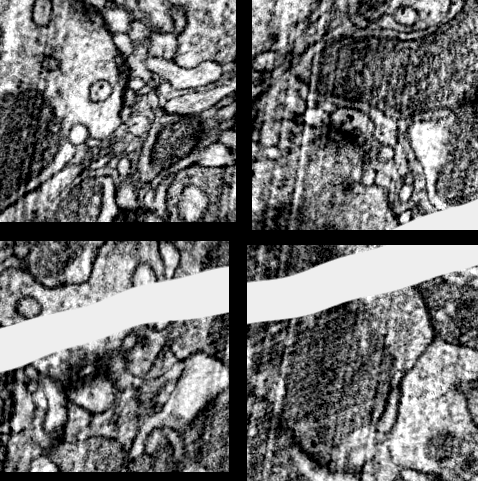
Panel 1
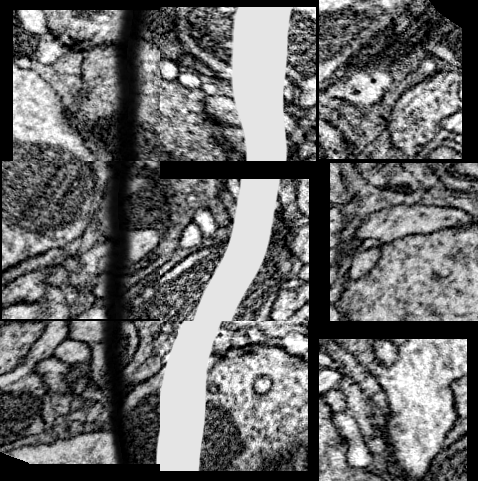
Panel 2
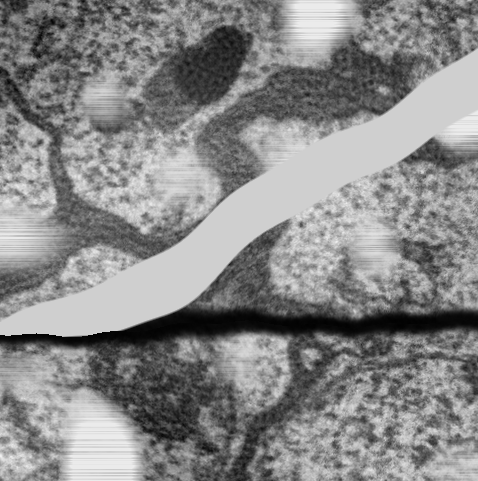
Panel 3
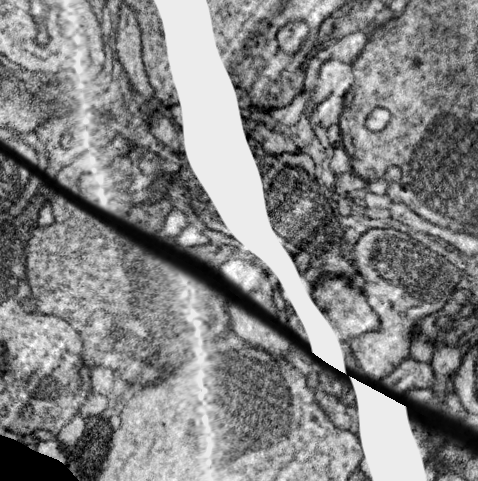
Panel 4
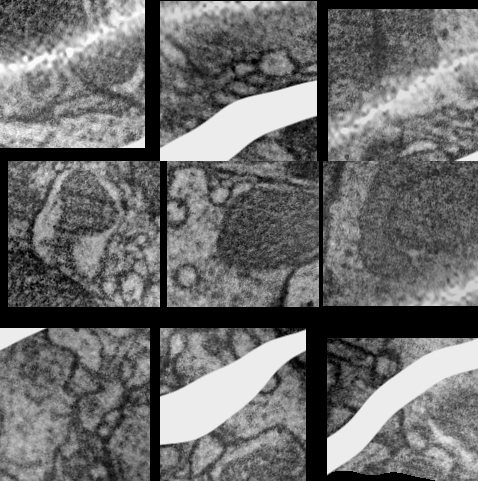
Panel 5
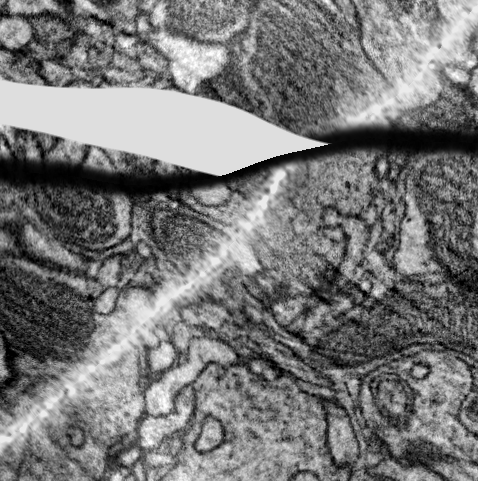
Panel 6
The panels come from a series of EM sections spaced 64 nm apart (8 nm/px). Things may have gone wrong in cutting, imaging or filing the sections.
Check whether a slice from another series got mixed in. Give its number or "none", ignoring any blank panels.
3

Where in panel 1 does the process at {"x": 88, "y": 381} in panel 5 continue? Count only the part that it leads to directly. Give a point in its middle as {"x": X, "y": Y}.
{"x": 161, "y": 44}

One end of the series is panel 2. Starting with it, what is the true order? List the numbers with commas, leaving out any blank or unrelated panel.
2, 4, 6, 1, 5

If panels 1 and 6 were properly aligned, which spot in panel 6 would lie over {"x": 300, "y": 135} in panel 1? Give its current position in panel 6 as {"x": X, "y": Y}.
{"x": 291, "y": 290}

